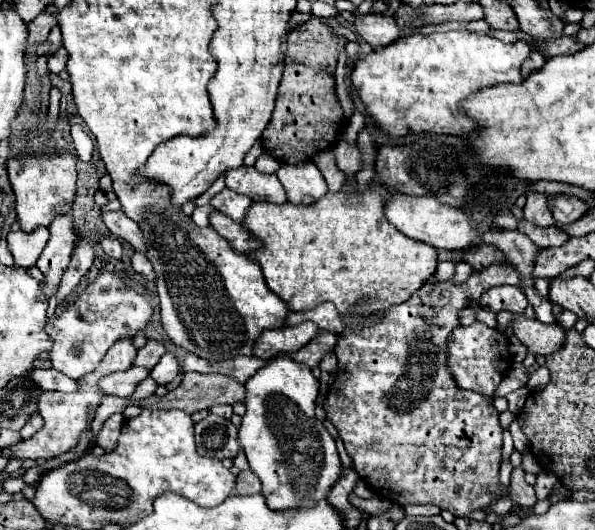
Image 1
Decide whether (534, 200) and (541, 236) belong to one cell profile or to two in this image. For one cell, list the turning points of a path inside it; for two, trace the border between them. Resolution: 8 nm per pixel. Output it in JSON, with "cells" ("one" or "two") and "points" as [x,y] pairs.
{"cells":"two","points":[[524,218],[527,221],[529,221],[529,223],[533,223],[533,225],[538,225],[539,227],[550,227],[551,225],[556,224]]}

